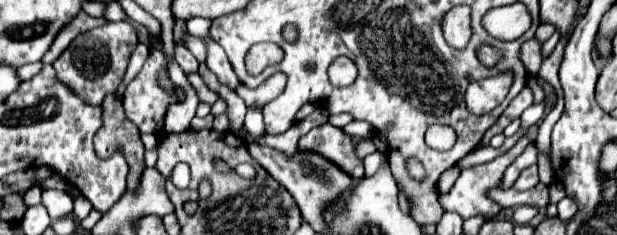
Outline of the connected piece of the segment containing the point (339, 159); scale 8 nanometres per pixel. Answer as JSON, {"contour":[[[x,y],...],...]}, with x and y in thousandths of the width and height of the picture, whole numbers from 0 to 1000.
{"contour":[[[535,523],[509,540],[502,566],[496,566],[486,591],[486,634],[528,660],[528,677],[548,694],[548,711],[554,711],[554,728],[561,728],[574,770],[590,753],[590,702],[574,651],[577,617],[571,609],[567,574]]]}

